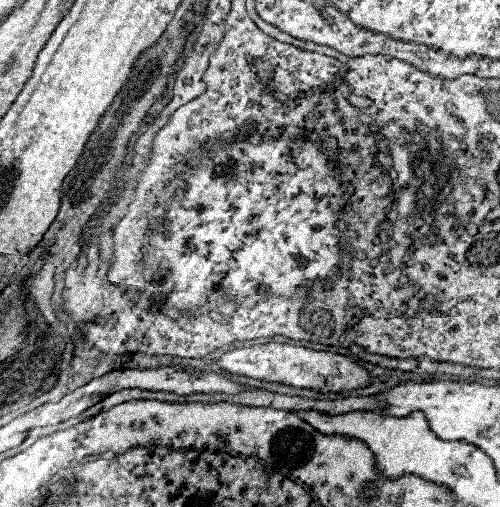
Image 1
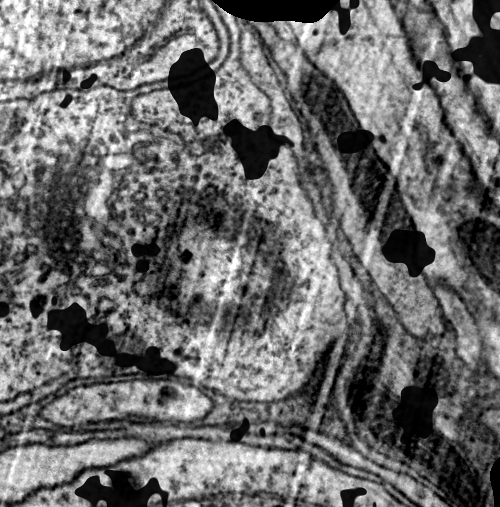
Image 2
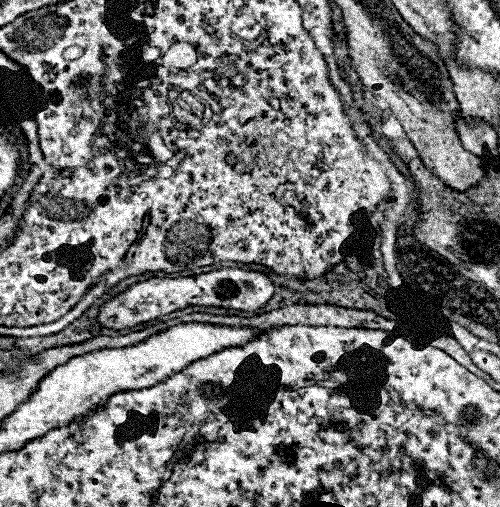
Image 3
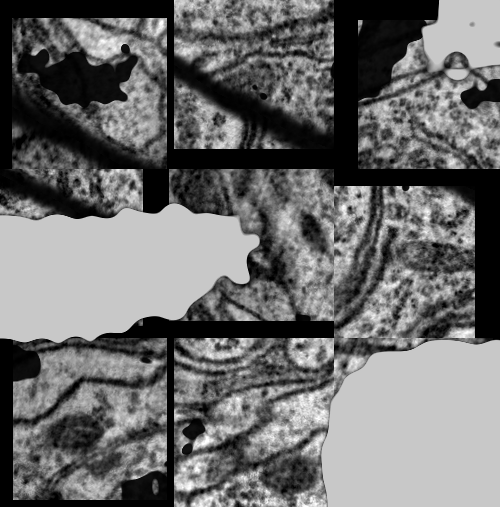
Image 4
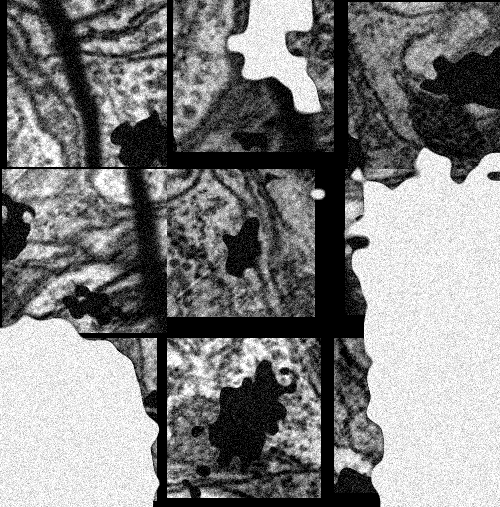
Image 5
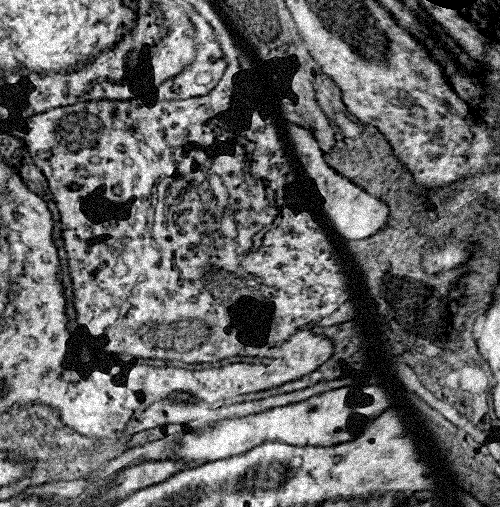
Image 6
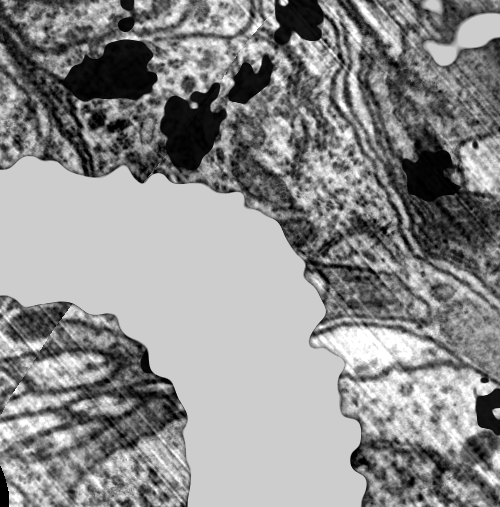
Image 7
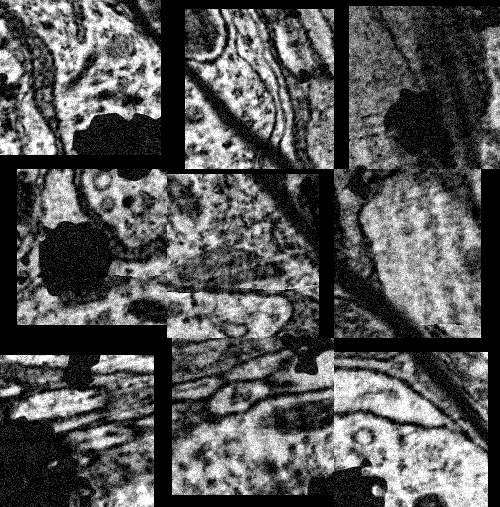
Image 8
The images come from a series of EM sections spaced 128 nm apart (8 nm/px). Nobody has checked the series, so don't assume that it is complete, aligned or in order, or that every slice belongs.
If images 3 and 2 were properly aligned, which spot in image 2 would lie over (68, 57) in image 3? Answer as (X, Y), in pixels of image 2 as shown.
(30, 149)

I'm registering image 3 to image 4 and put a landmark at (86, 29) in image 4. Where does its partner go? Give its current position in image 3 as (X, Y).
(397, 72)

